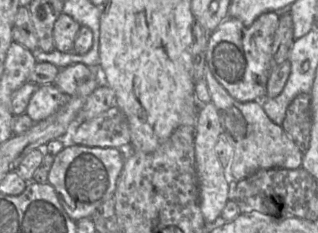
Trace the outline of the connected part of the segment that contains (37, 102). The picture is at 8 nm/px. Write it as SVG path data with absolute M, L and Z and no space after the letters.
M54 84L41 85L31 96L25 113L34 123L40 122L54 114L69 97Z

